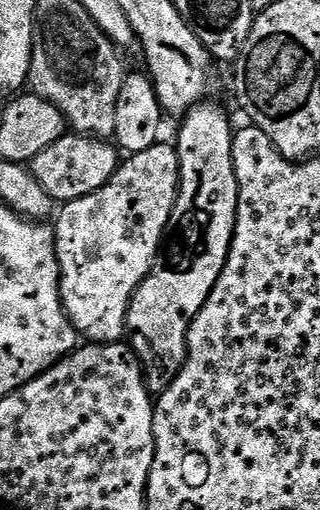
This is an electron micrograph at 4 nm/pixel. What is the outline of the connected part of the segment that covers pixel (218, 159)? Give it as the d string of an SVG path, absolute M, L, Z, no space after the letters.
M206 99L200 104L193 106L184 117L180 118L179 125L181 130L177 133L177 141L175 140L175 148L179 155L179 187L177 188L177 198L175 199L175 207L171 211L171 219L165 228L165 235L161 243L155 263L151 267L151 271L147 275L147 279L143 279L143 283L135 291L135 295L129 304L129 314L125 320L125 328L127 330L127 341L131 346L133 353L137 356L138 361L147 370L147 384L150 390L161 391L172 384L177 378L177 372L185 365L185 358L189 356L189 328L195 319L195 315L201 313L203 303L207 303L207 299L211 295L211 291L215 287L215 283L219 283L219 275L223 271L223 267L227 263L227 255L231 247L231 239L235 231L235 219L237 218L237 204L239 203L239 183L235 175L235 167L233 166L233 134L234 126L229 126L229 117L217 105L212 105L212 100Z

